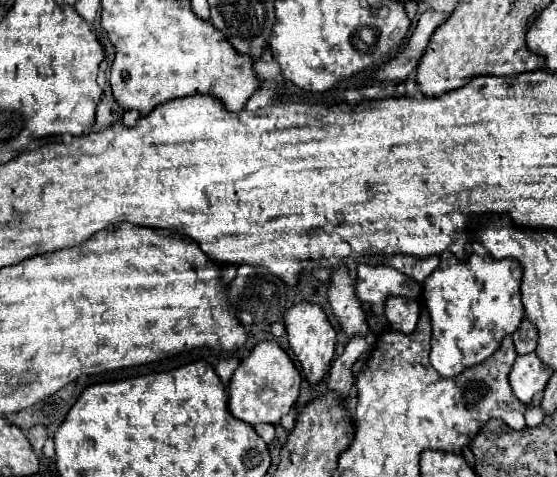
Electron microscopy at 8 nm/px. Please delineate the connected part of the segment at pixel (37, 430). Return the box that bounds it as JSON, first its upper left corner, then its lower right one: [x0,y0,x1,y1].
[27,424,47,454]

